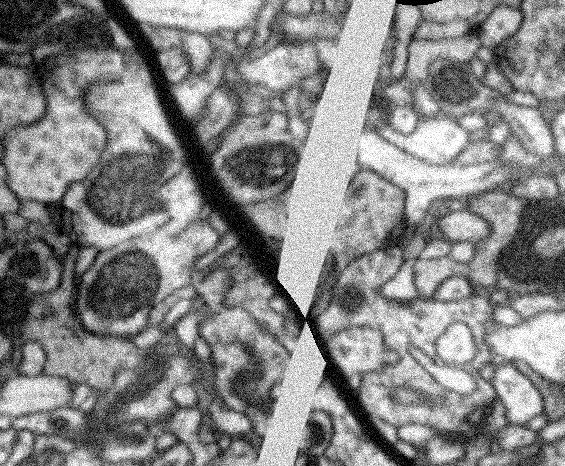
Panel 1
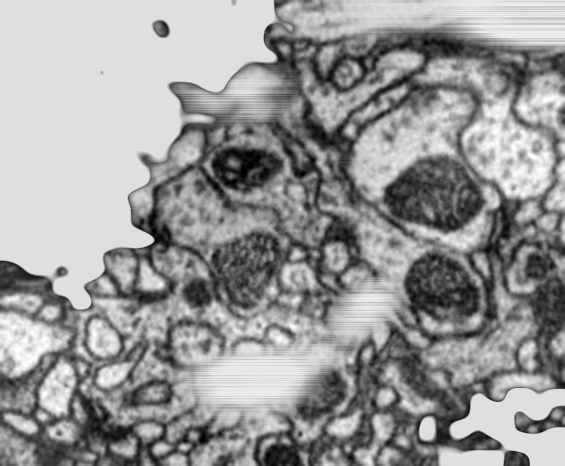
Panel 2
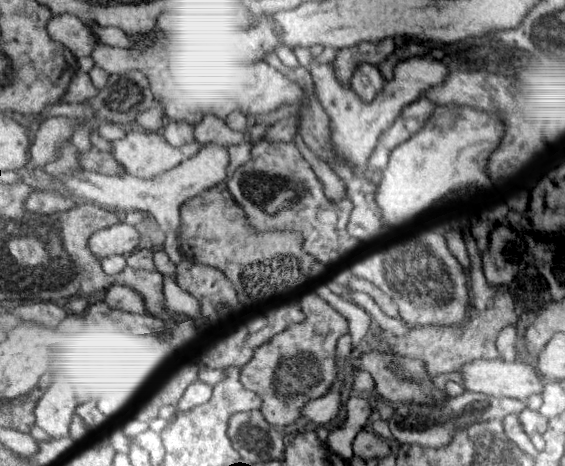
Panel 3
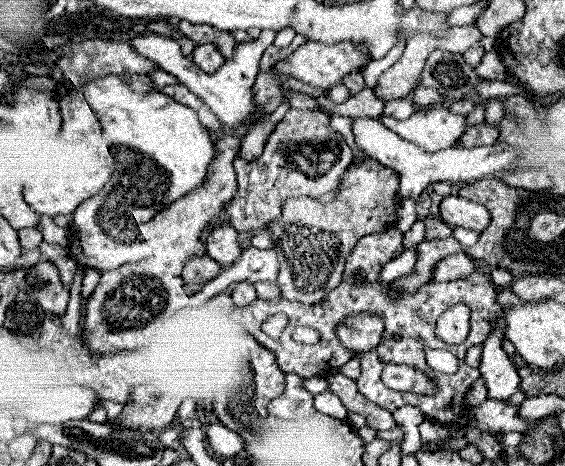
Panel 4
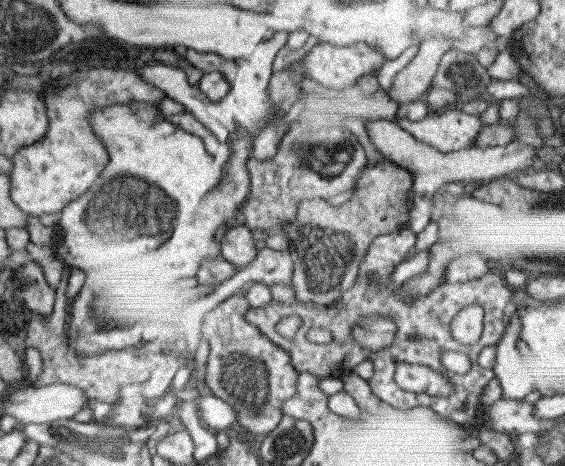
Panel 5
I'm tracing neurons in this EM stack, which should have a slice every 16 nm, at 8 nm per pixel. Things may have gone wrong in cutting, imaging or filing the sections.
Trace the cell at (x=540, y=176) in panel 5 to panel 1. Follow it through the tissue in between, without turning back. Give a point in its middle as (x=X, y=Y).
(x=533, y=188)

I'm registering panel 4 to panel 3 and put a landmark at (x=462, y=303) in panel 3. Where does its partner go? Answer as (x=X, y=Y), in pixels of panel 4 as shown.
(x=91, y=329)

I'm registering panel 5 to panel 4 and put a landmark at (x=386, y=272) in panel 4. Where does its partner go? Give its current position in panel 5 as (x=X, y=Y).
(x=400, y=273)

